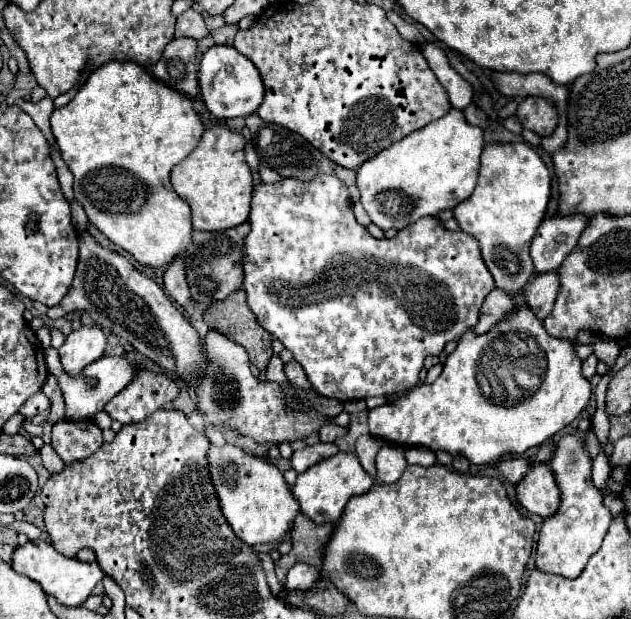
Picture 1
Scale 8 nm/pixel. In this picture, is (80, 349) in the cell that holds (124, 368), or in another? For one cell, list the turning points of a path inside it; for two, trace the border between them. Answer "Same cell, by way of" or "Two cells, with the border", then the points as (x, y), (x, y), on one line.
Two cells, with the border (58, 350), (64, 369), (72, 375), (81, 373), (82, 369), (85, 369), (90, 363), (98, 361), (100, 357), (105, 357), (105, 354), (108, 353)

